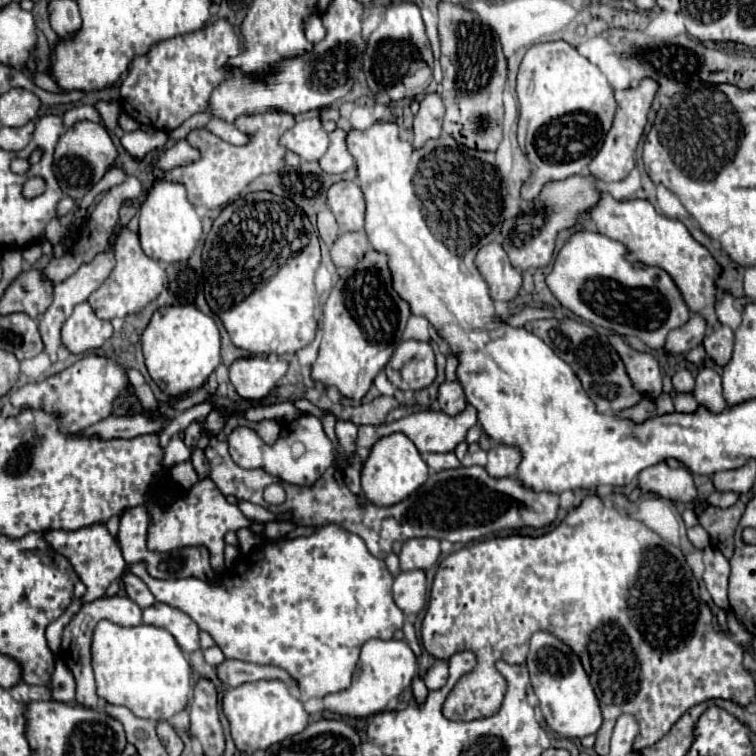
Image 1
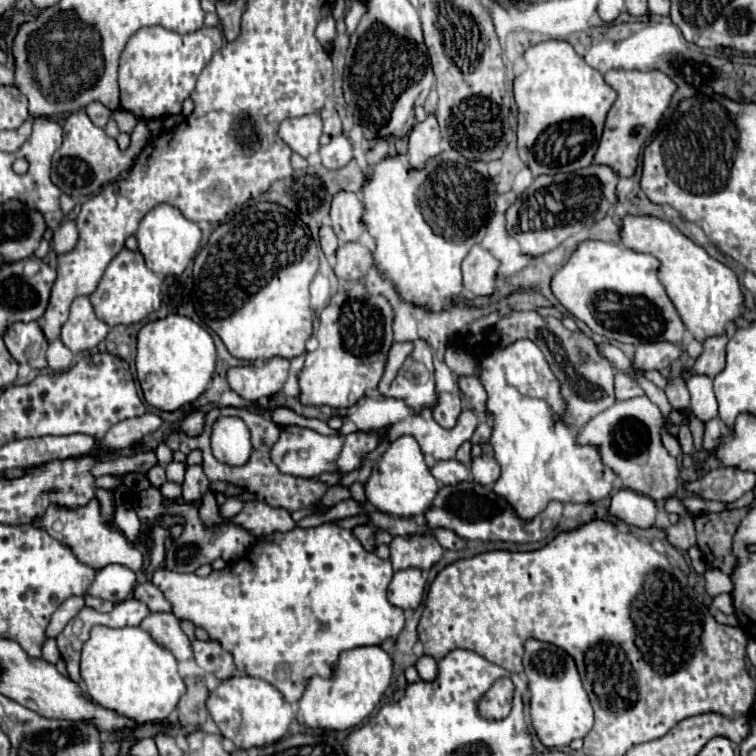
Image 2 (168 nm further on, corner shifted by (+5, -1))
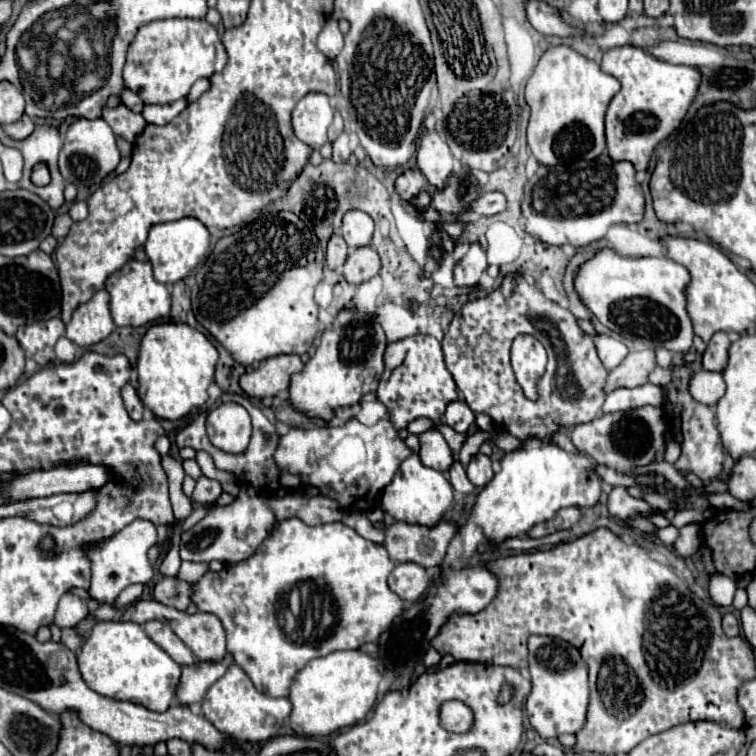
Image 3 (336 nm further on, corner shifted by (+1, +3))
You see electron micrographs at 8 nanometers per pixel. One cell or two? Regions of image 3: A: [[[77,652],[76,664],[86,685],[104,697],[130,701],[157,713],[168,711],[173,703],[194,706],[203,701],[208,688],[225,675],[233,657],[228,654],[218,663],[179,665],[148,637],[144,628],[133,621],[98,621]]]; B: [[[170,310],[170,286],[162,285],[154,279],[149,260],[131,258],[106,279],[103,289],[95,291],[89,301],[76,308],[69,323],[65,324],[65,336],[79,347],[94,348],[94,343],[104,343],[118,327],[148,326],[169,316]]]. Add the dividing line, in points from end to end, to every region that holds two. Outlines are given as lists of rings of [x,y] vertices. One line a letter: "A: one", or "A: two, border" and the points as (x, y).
A: two, border (183, 666), (181, 668), (179, 684), (175, 691), (176, 702)
B: two, border (104, 288), (109, 296), (108, 308), (110, 316), (117, 327)

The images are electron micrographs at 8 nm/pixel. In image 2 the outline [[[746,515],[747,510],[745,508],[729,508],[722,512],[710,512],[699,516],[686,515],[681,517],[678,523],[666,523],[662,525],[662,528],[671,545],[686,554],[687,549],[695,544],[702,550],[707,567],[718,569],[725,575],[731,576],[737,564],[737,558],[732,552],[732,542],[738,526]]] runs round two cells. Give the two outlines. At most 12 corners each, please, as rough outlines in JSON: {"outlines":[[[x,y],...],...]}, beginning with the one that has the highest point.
{"outlines":[[[745,508],[695,516],[707,567],[732,575]],[[695,516],[662,528],[670,544],[685,554],[696,543]]]}

